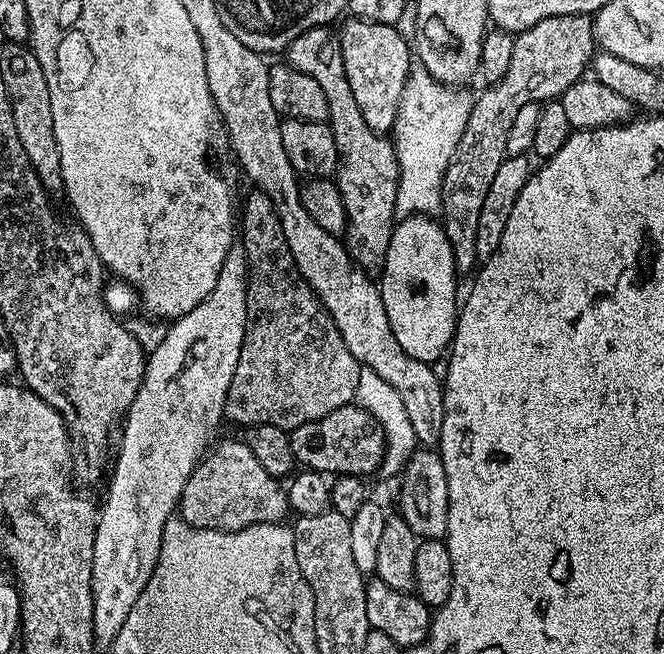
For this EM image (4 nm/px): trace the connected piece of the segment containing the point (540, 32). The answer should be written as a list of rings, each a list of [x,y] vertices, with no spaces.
[[[591,15],[547,16],[529,23],[515,37],[514,54],[510,57],[510,66],[506,66],[506,74],[497,84],[487,85],[481,96],[475,97],[470,118],[466,118],[466,130],[462,130],[462,138],[446,166],[442,182],[440,214],[457,271],[464,272],[477,265],[475,235],[478,216],[483,199],[490,190],[490,182],[494,182],[498,166],[502,166],[508,156],[506,134],[518,110],[527,104],[555,101],[575,80],[581,79],[589,71],[596,51]]]

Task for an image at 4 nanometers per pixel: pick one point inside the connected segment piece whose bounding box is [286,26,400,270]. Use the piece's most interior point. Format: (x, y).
(367, 176)

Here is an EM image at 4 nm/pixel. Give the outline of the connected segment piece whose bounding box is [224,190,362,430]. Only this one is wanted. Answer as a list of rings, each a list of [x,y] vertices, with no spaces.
[[[255,190],[249,192],[244,204],[242,200],[242,247],[248,255],[248,311],[252,314],[264,313],[249,319],[238,366],[226,394],[224,415],[229,421],[232,419],[243,426],[269,424],[291,430],[301,428],[306,422],[326,418],[326,414],[353,403],[362,366],[354,354],[346,350],[346,342],[342,342],[338,326],[334,326],[330,314],[302,278],[290,254],[290,246],[286,246],[286,234],[282,234],[282,222],[278,222],[274,202],[270,202],[266,194]]]

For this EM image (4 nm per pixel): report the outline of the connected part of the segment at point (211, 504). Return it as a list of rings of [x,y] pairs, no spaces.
[[[243,439],[218,444],[190,474],[180,495],[179,519],[193,528],[216,528],[219,532],[237,532],[255,524],[281,523],[284,515],[290,512],[285,485],[277,477],[266,474],[266,469],[254,458]]]

